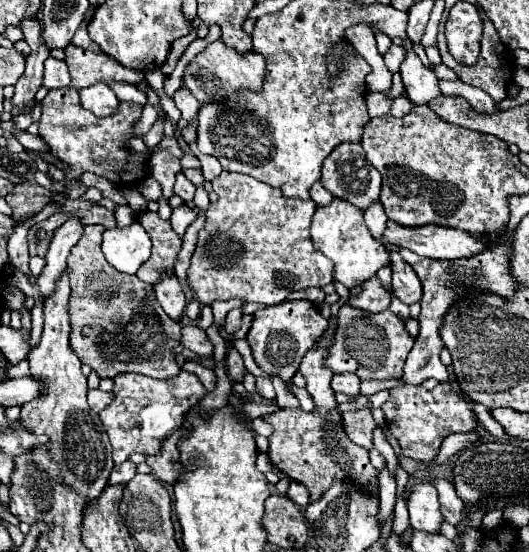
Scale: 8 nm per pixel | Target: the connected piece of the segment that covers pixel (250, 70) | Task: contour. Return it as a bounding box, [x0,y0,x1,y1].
[183,40,265,104]

